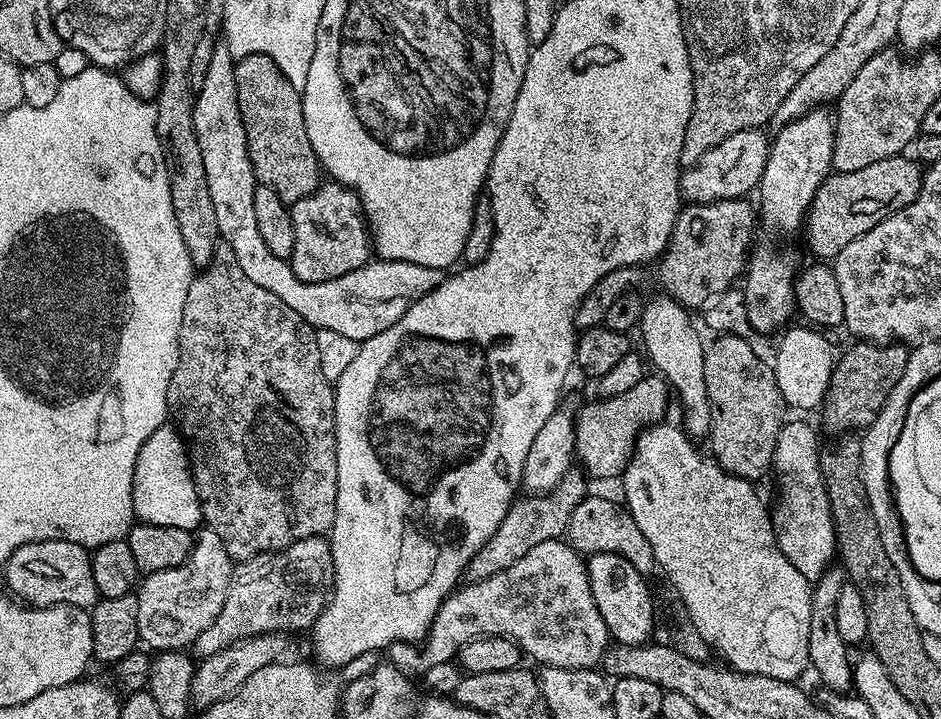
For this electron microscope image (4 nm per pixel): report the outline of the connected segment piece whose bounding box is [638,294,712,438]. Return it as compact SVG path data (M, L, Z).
M659 294L645 303L644 313L640 319L639 335L644 335L643 351L648 351L647 359L657 373L668 381L669 385L680 395L680 408L684 411L682 427L689 436L707 437L712 430L710 418L710 398L706 390L706 370L704 369L705 341L700 341L696 328L692 325L693 313L672 296Z

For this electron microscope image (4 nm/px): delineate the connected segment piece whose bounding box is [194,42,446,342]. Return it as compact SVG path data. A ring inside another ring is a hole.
M223 42L217 43L212 50L210 66L206 66L206 78L202 78L202 86L194 92L194 134L198 138L198 150L202 150L206 182L210 182L210 198L214 202L221 241L234 250L234 258L238 258L238 266L242 266L250 282L270 290L270 294L278 294L286 306L313 328L334 330L359 342L374 338L374 334L382 334L382 330L394 326L394 322L406 314L414 301L430 294L430 290L442 283L445 269L376 258L350 274L311 284L302 282L302 278L294 274L289 261L274 258L254 219L254 190L258 181L246 146L242 114L238 110L235 69L236 61L230 50Z

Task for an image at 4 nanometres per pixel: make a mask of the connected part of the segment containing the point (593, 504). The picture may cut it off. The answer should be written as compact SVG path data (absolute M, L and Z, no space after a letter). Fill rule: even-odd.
M589 494L574 508L574 514L568 523L566 540L585 557L599 552L618 554L622 558L626 558L626 562L632 563L634 570L639 572L651 574L652 571L655 573L658 568L654 550L650 546L650 542L646 542L646 534L642 534L642 530L638 530L638 522L634 522L627 507L620 502L615 504L614 501L607 500L604 496Z

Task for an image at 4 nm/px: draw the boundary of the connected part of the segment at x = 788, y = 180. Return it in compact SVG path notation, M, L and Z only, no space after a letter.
M821 106L812 109L802 118L783 125L777 132L780 133L776 137L771 137L768 161L758 185L758 212L762 217L763 227L765 224L768 228L799 233L812 208L818 186L822 186L824 179L833 171L836 122L833 113Z

